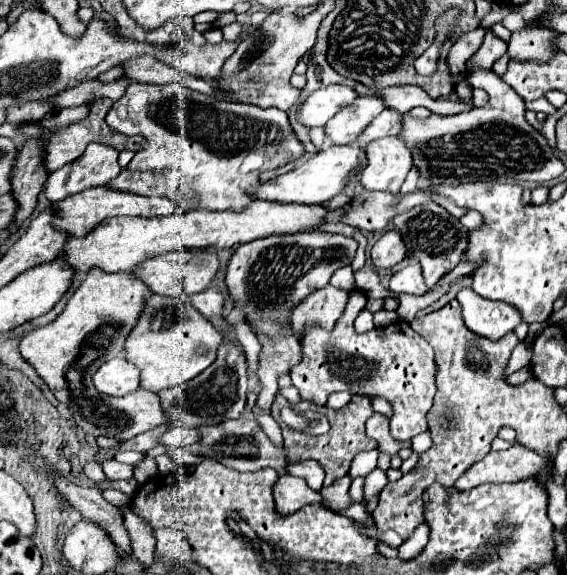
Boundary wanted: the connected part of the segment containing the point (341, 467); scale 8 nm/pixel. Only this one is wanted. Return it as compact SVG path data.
M277 393L273 405L271 405L271 415L277 419L277 423L281 425L281 431L283 431L283 445L285 449L291 449L291 453L295 453L295 457L301 457L301 459L315 459L323 469L325 469L325 485L331 485L335 479L339 477L345 477L349 473L349 467L351 467L351 461L353 457L359 453L359 451L371 451L371 449L377 449L375 445L375 439L369 439L365 433L363 433L363 425L365 421L373 415L373 407L371 407L371 397L365 397L365 395L353 395L349 405L345 405L343 409L339 411L333 411L333 409L327 409L327 407L321 407L321 411L327 415L329 423L331 423L331 429L329 433L325 435L319 435L319 437L313 437L311 443L313 447L309 449L309 435L299 435L299 431L293 431L289 429L281 417L279 417L279 411L287 405L287 399L283 395Z

